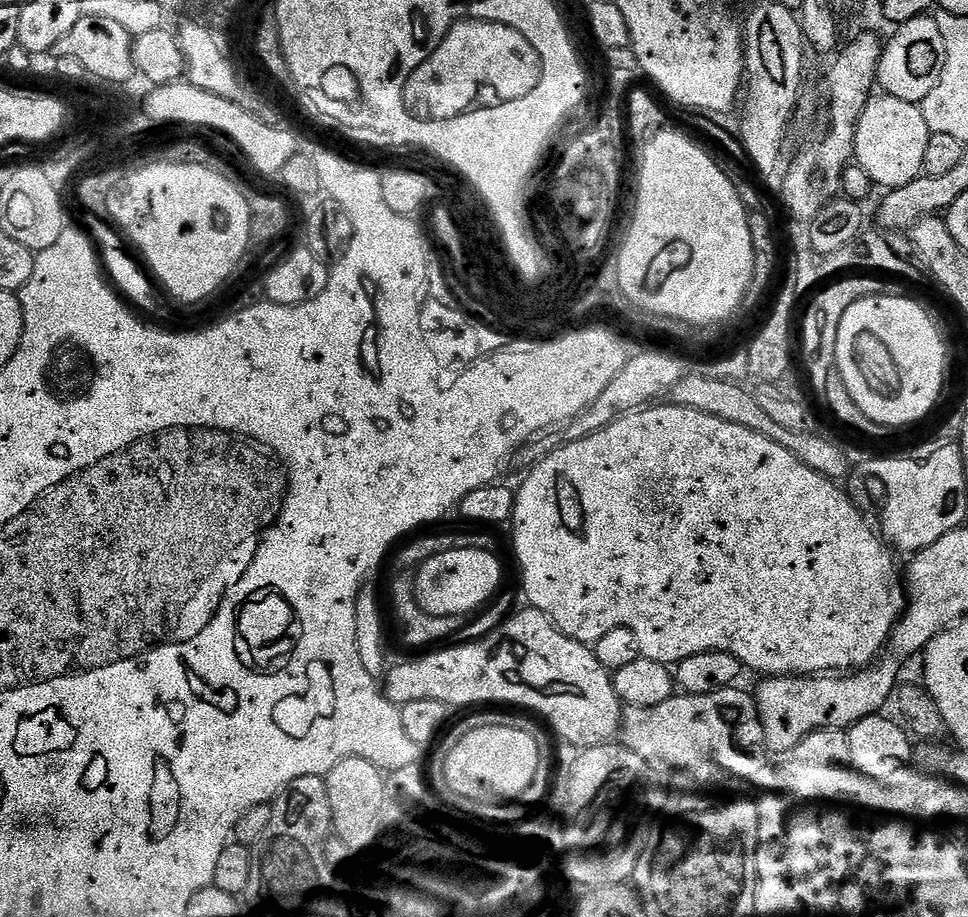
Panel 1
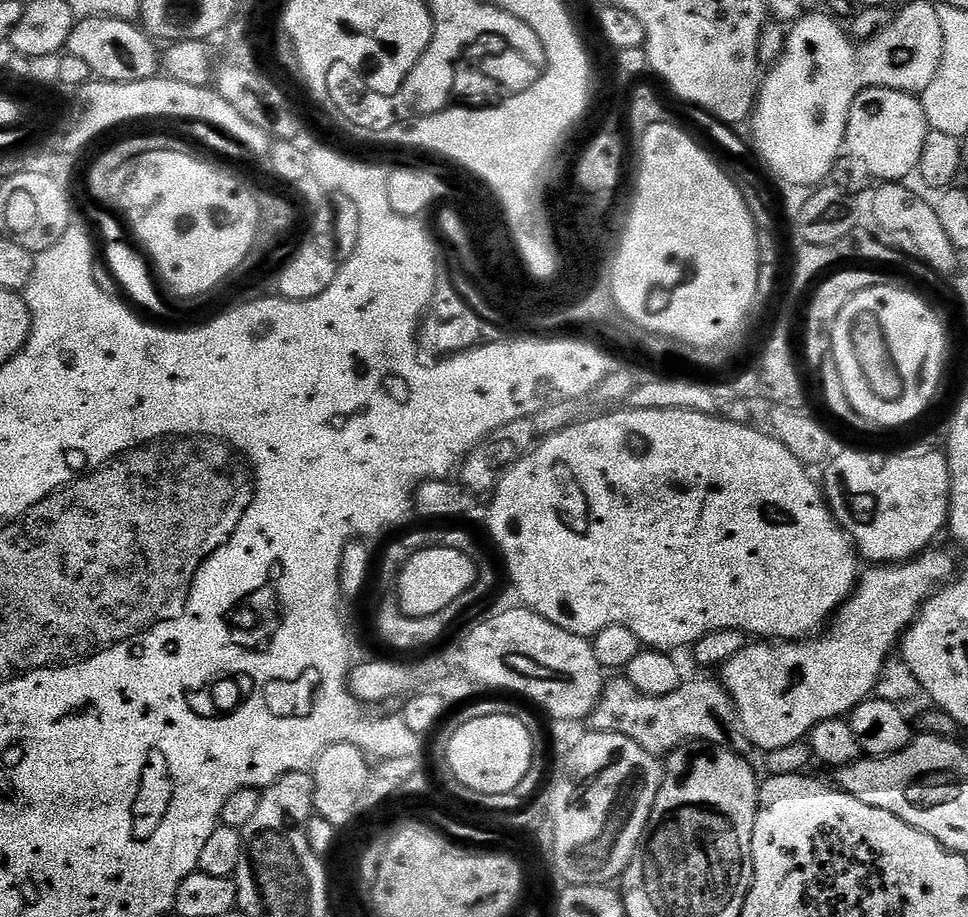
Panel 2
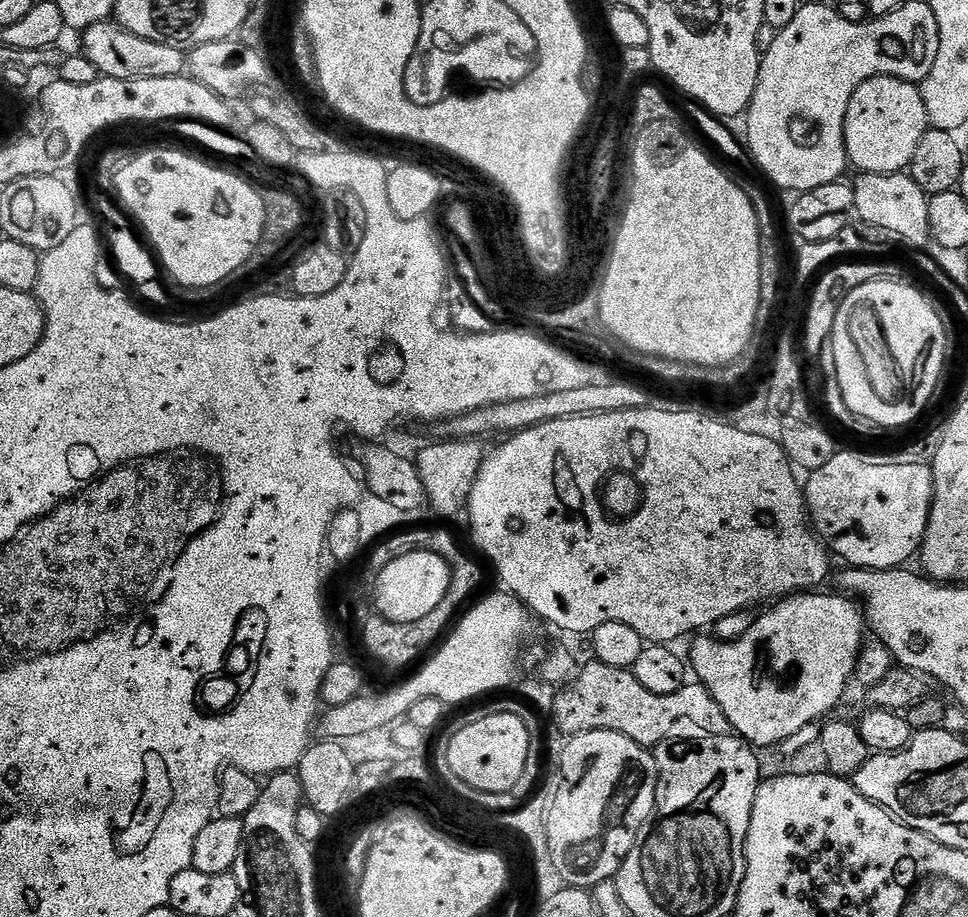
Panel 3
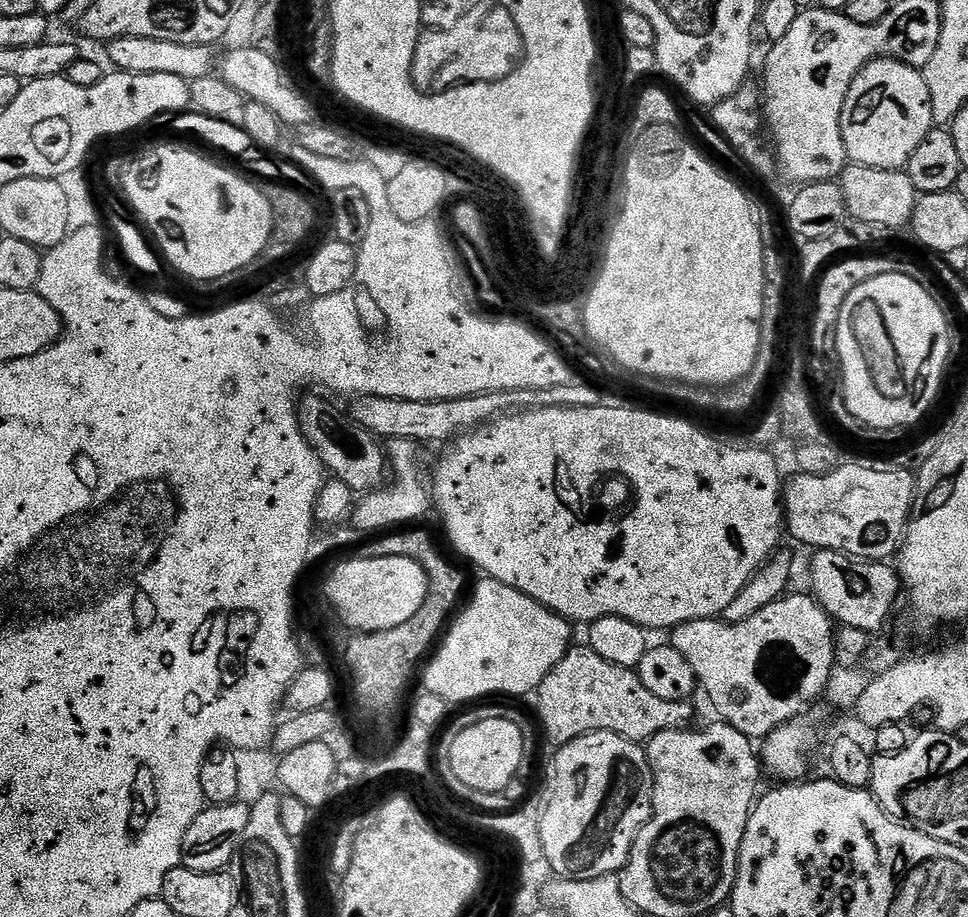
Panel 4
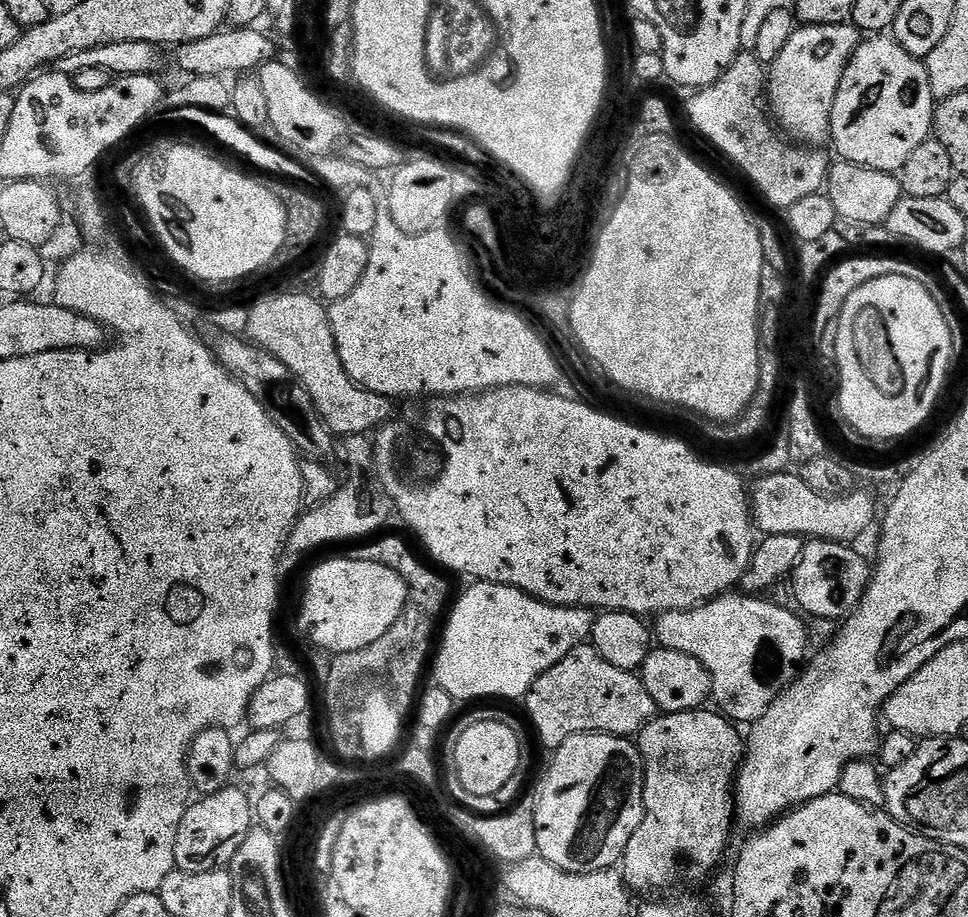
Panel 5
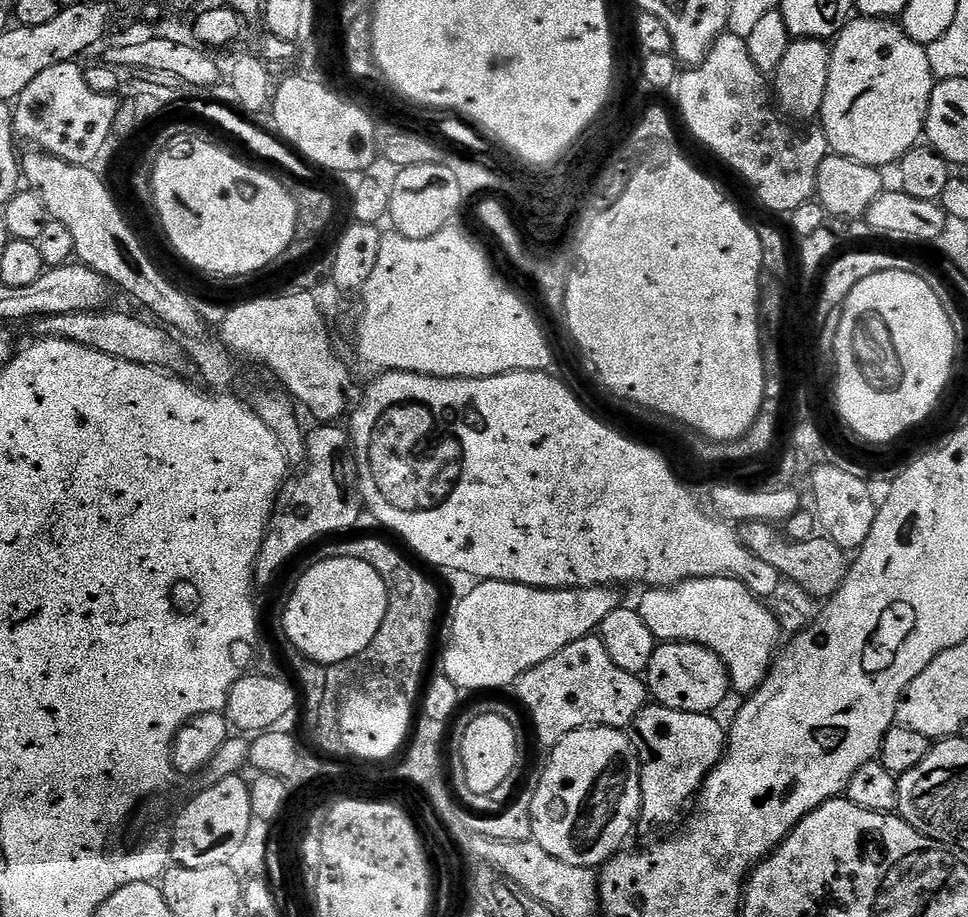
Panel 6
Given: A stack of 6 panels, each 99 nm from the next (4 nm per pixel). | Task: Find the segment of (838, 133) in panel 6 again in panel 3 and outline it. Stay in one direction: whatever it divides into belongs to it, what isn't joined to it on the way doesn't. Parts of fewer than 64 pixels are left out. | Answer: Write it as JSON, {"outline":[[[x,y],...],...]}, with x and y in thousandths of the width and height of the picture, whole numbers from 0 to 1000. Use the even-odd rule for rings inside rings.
{"outline":[[[923,83],[899,85],[882,98],[874,120],[872,158],[877,180],[888,190],[933,189],[941,180],[944,164],[948,164],[948,155],[952,155],[952,146],[960,138],[957,111],[947,93]]]}

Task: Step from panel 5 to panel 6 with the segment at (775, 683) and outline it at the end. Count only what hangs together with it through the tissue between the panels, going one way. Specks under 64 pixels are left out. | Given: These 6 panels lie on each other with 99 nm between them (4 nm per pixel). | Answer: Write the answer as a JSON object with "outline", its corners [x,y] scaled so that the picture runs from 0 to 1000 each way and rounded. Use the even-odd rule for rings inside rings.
{"outline":[[[730,628],[706,632],[691,641],[671,641],[659,658],[663,678],[680,700],[688,702],[720,702],[733,708],[752,728],[752,739],[757,751],[776,757],[789,746],[807,706],[808,684],[806,676],[788,653],[779,649],[767,634],[754,628]]]}

